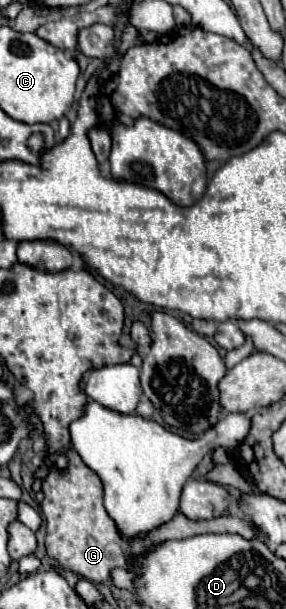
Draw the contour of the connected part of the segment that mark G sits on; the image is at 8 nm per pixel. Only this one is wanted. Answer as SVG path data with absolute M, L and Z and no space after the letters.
M69 448L65 456L69 460L67 468L59 470L57 466L51 466L49 474L43 480L45 500L41 504L41 510L45 516L45 528L47 528L45 548L47 548L47 554L53 560L57 560L65 570L71 570L77 576L91 580L93 584L105 584L111 578L113 568L125 568L129 564L129 558L145 556L153 546L167 540L189 538L189 536L209 534L209 532L215 532L215 534L233 532L233 534L241 534L243 538L257 536L255 526L249 522L249 518L241 514L227 512L211 520L191 520L191 518L185 518L181 512L177 512L173 520L151 530L145 538L127 540L103 508L103 486L97 474L93 474L93 470L89 470L81 462L79 454L73 448Z

